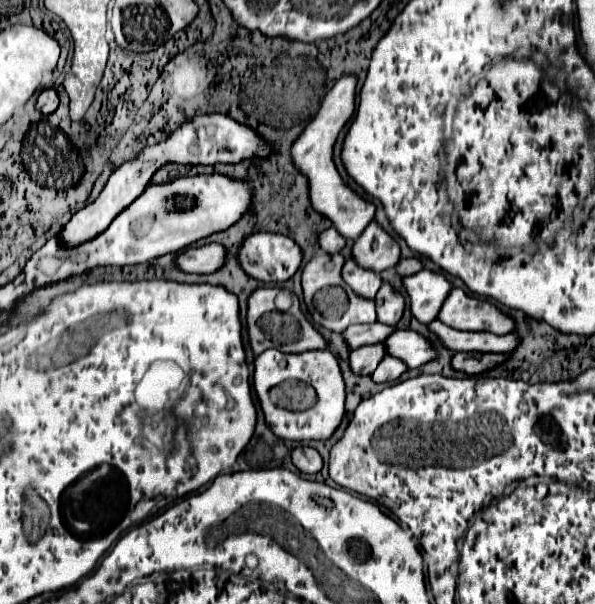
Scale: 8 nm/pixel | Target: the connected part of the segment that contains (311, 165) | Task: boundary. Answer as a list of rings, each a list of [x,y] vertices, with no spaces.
[[[353,75],[339,79],[331,87],[331,91],[325,95],[315,117],[307,123],[307,127],[301,131],[297,141],[293,141],[293,145],[291,145],[293,165],[303,177],[307,177],[307,183],[311,189],[311,207],[315,207],[317,213],[323,213],[323,217],[327,217],[343,237],[353,239],[353,241],[363,233],[367,223],[371,223],[371,219],[375,215],[375,205],[361,199],[355,191],[351,191],[341,181],[341,177],[333,165],[331,153],[333,153],[333,145],[337,141],[339,131],[343,129],[343,125],[349,121],[349,117],[355,111],[355,83],[357,83],[357,79]]]

